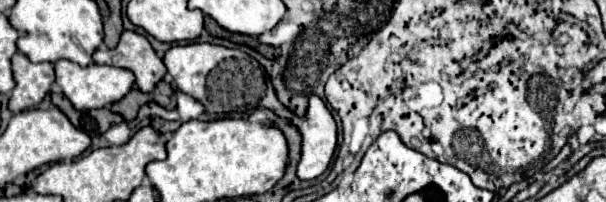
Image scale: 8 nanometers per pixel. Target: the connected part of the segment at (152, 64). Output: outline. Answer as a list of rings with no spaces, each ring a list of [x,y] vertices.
[[[130,30],[122,32],[120,44],[114,50],[98,48],[92,54],[92,60],[96,64],[120,66],[120,68],[132,70],[134,76],[136,76],[136,86],[142,92],[152,92],[154,86],[166,74],[166,66],[156,56],[150,42],[144,36],[140,36],[136,32],[130,32]]]

